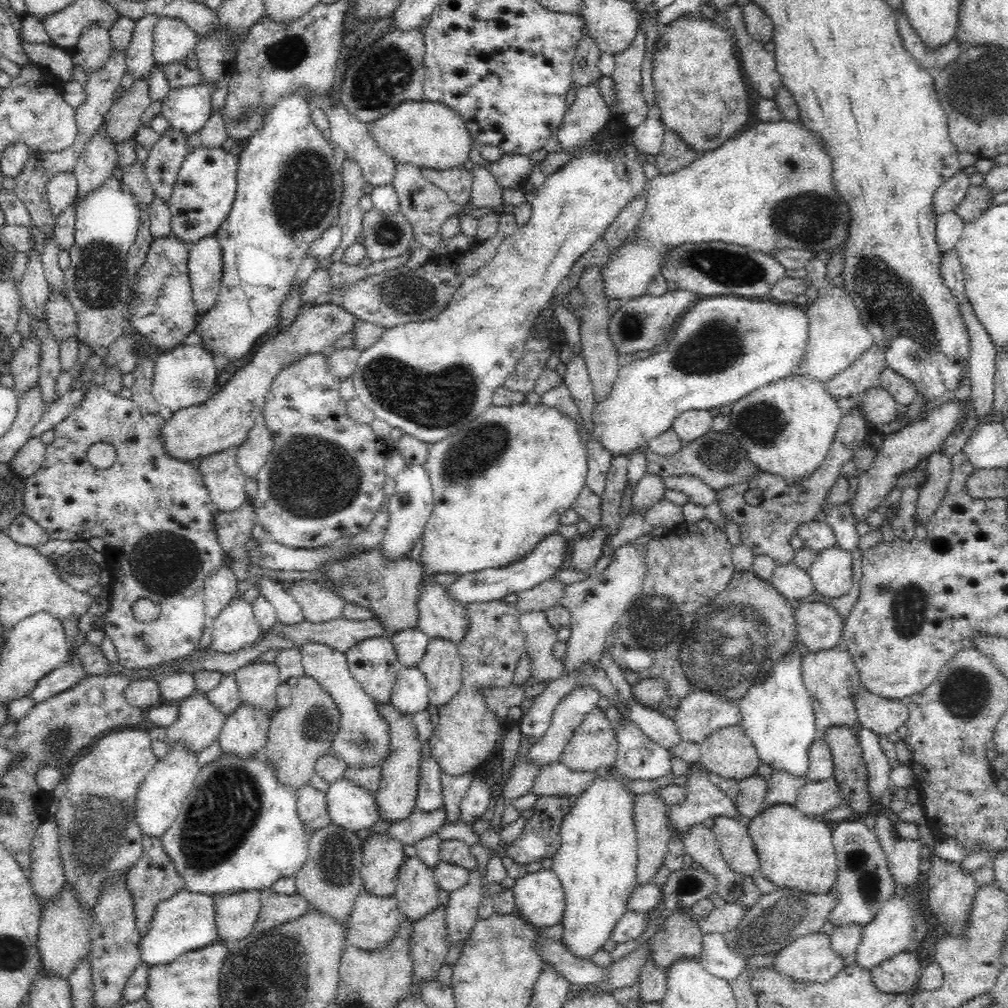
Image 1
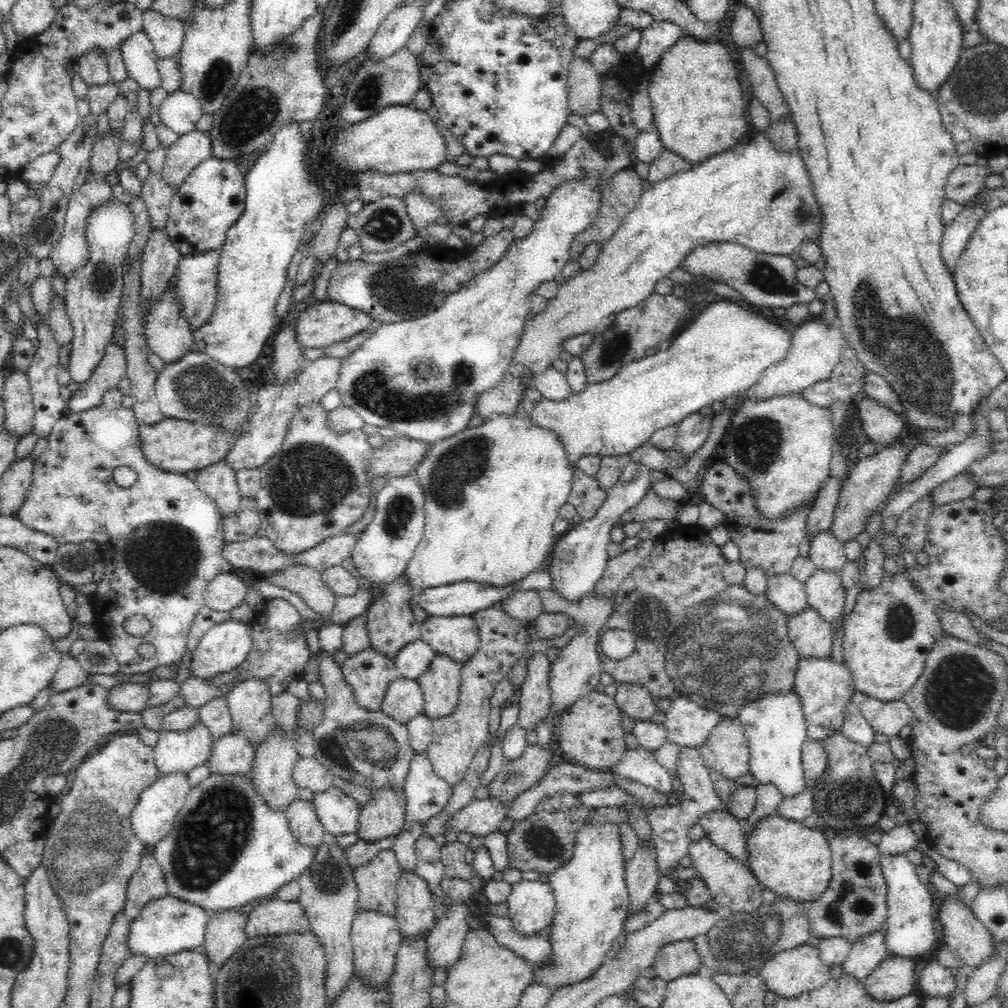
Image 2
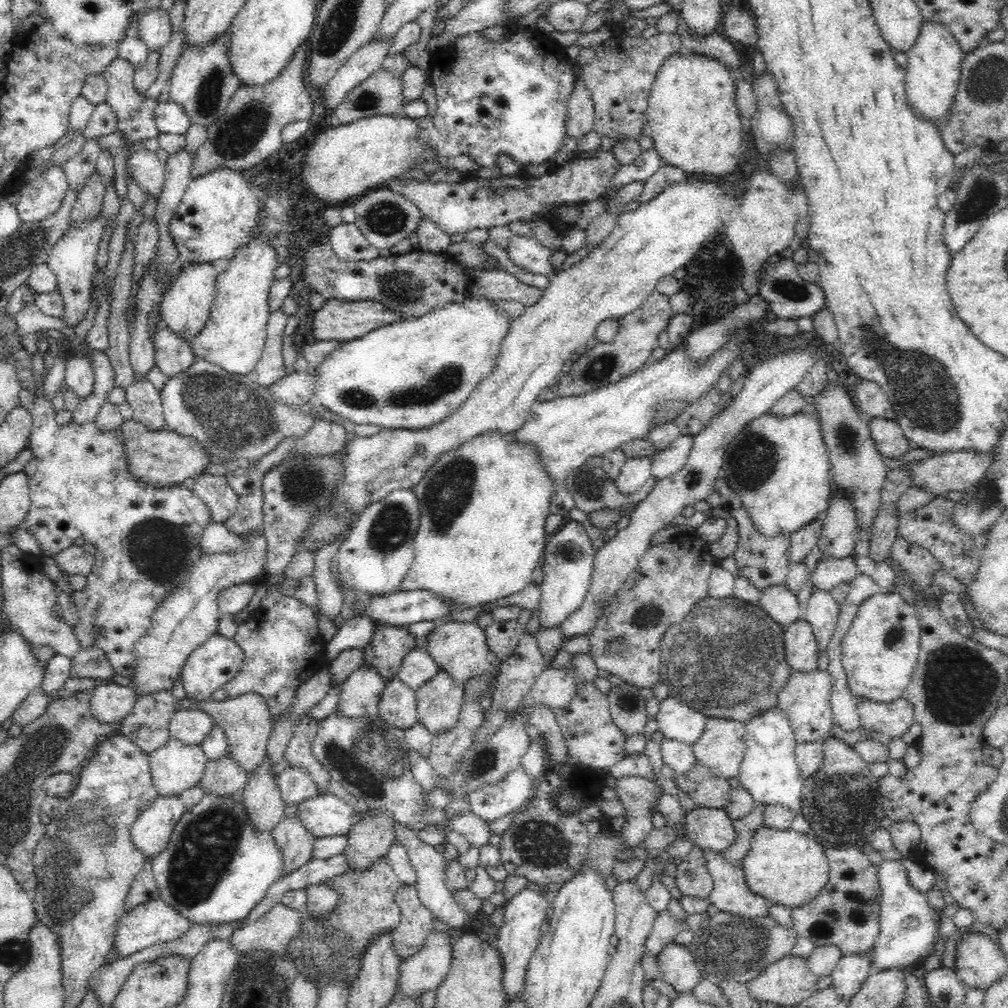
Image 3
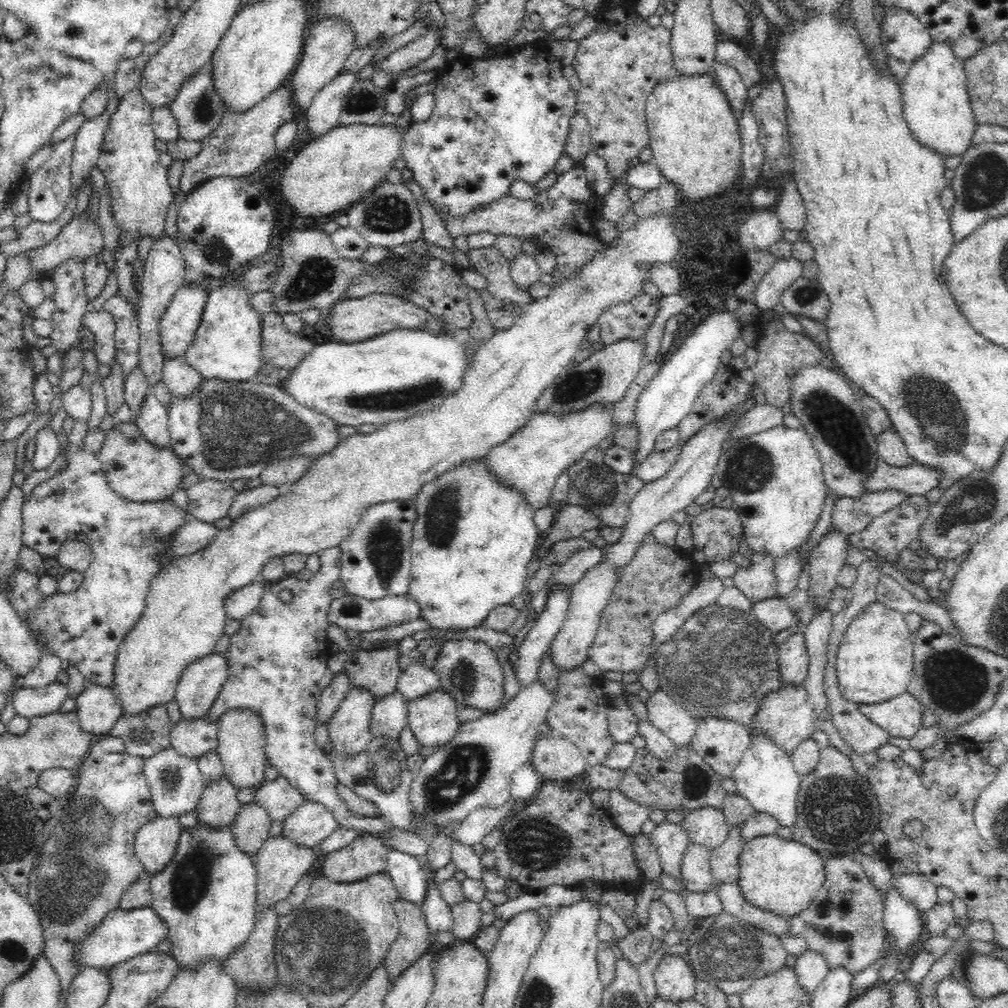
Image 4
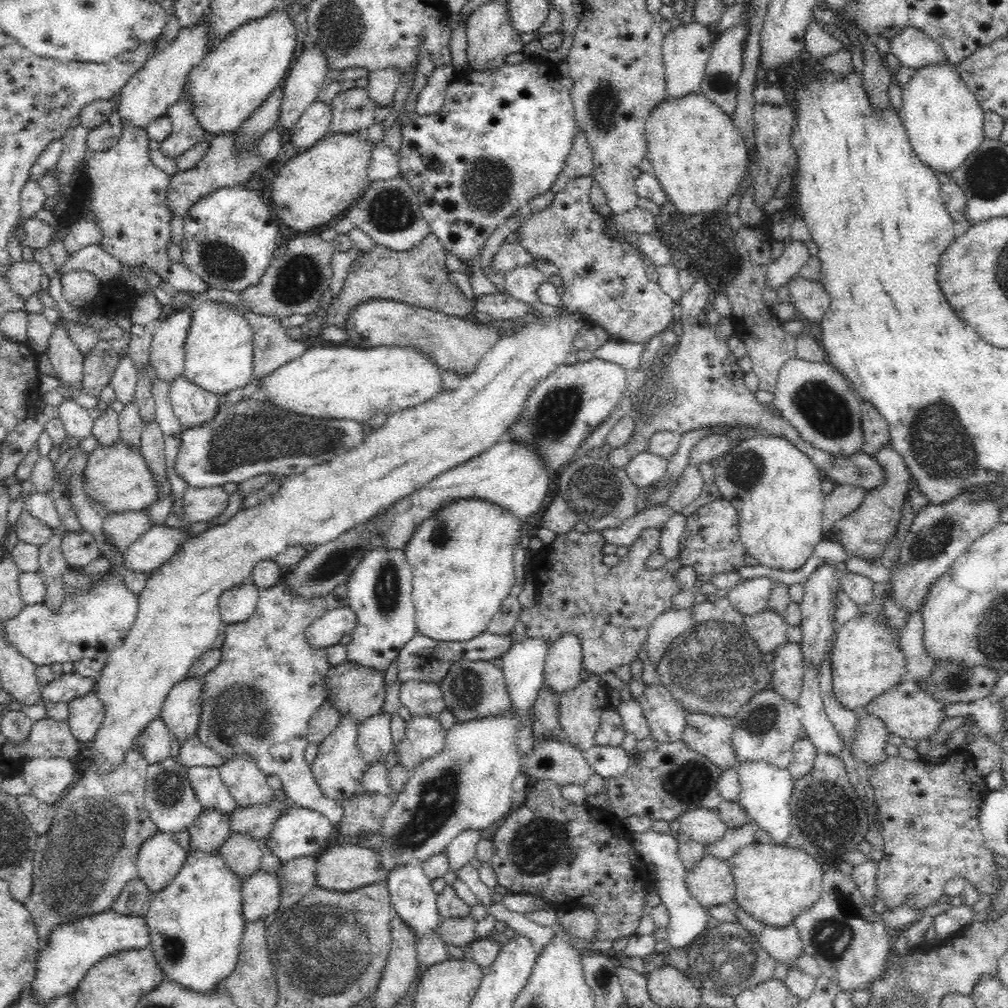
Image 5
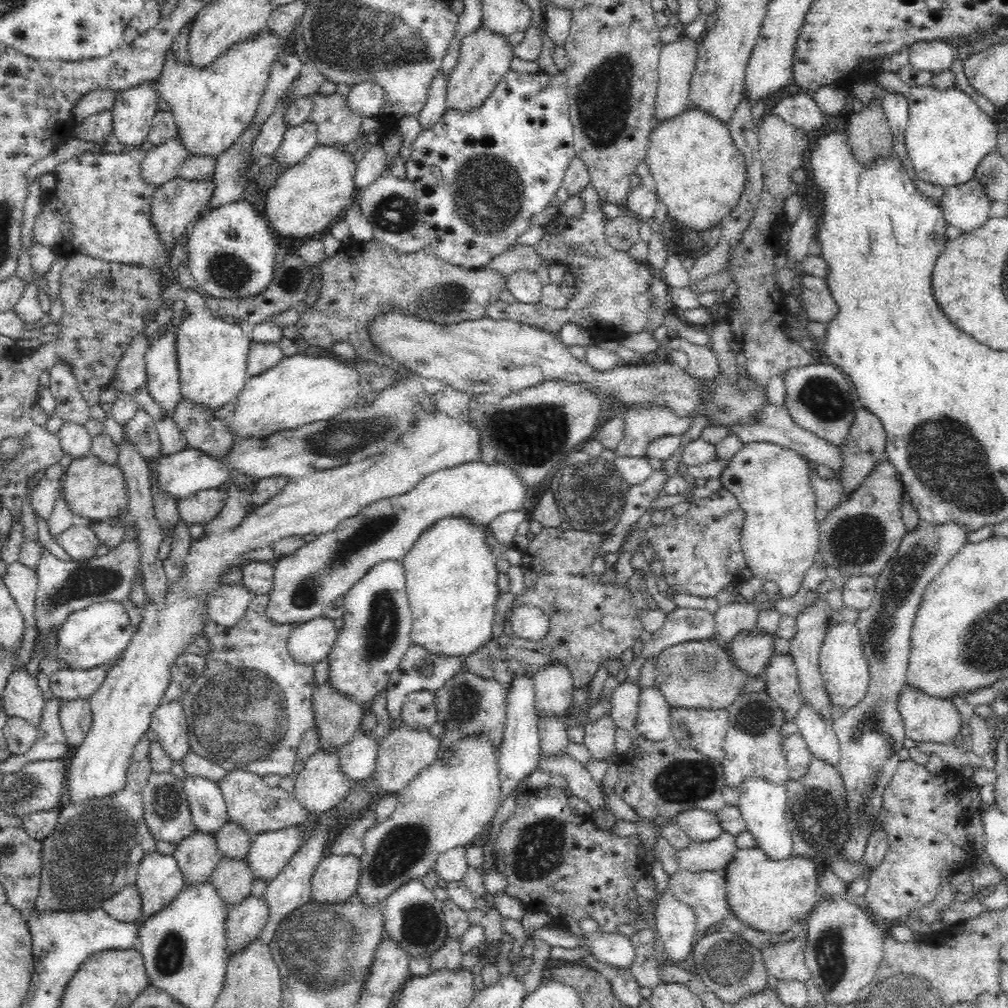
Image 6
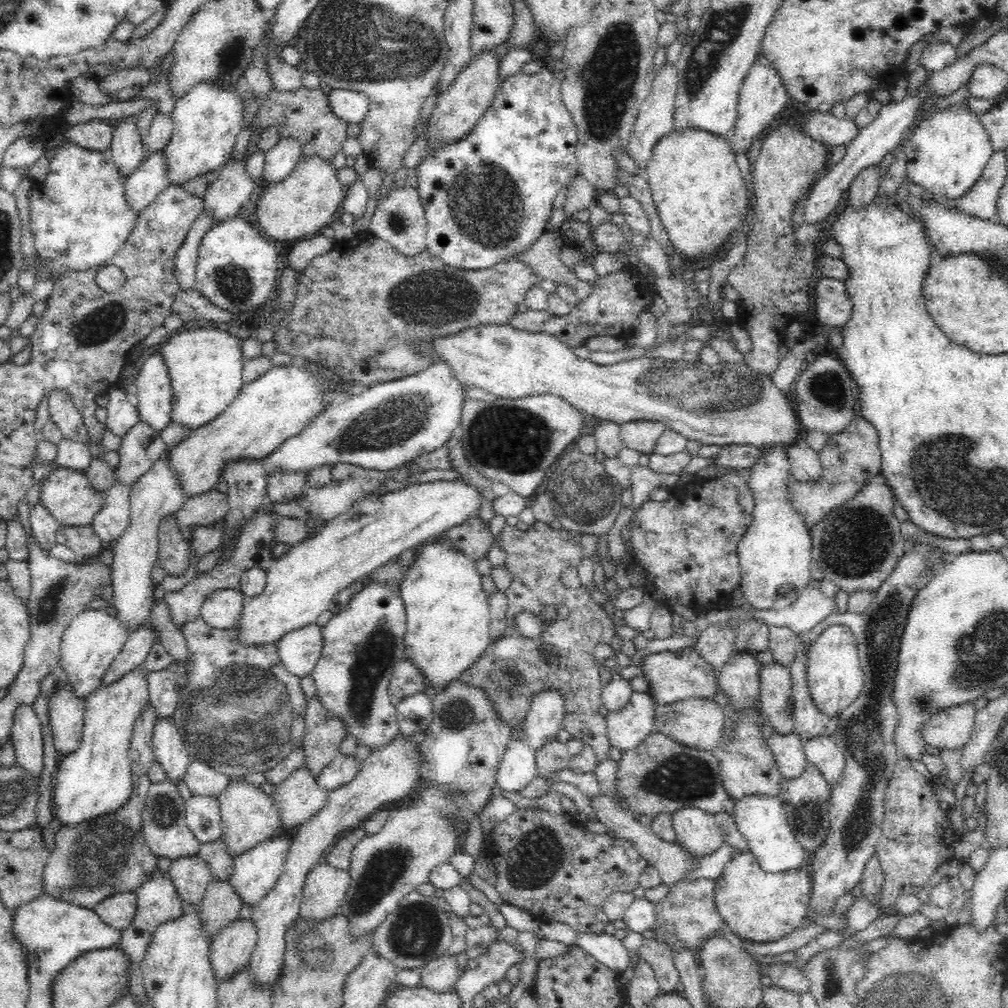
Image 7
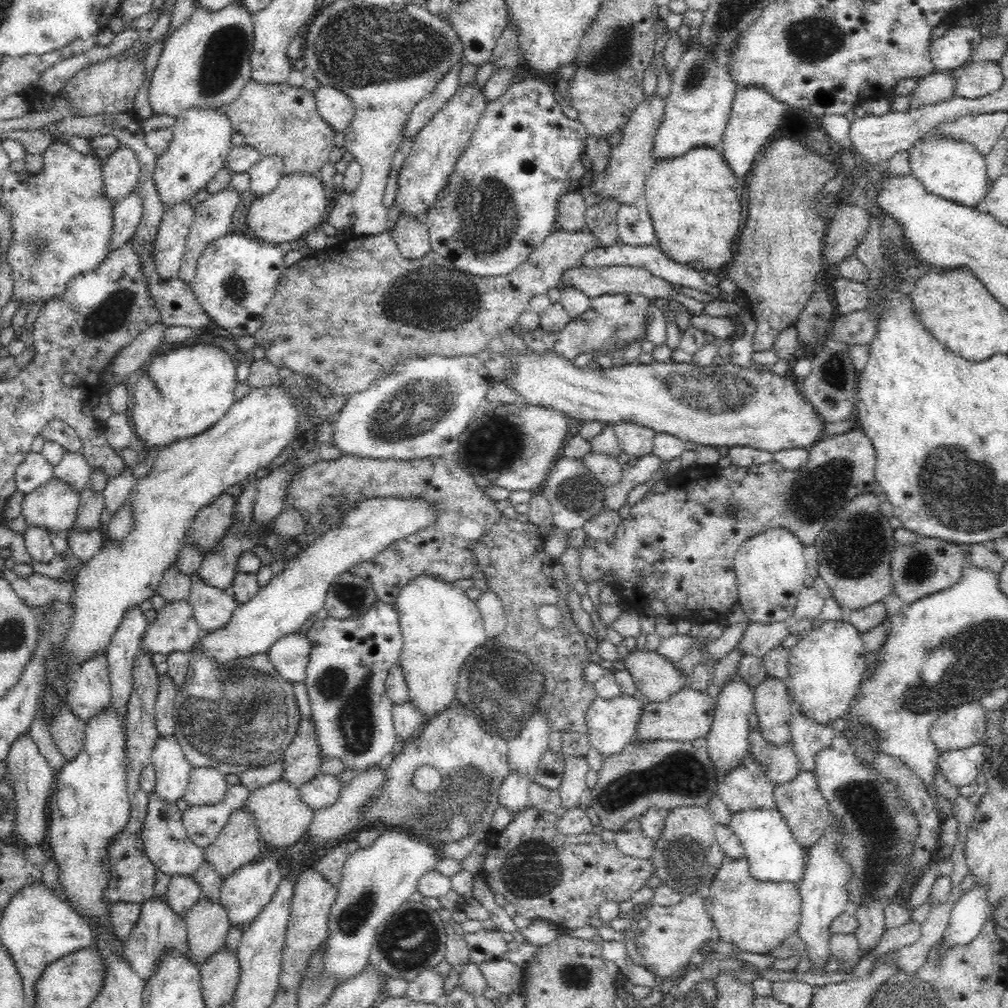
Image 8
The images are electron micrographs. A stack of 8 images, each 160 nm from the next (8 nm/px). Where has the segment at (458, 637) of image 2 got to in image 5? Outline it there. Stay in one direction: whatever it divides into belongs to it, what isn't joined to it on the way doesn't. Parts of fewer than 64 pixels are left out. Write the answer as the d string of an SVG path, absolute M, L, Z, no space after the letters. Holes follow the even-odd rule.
M462 658L448 668L446 676L439 682L439 687L443 692L447 708L451 709L455 716L455 722L500 716L508 712L512 706L503 670L495 661L470 661Z

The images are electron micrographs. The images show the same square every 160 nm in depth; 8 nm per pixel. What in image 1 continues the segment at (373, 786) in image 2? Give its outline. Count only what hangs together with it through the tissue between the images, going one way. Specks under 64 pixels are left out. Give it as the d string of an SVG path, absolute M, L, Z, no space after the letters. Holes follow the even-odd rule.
M306 642L300 646L305 674L315 678L332 696L341 712L340 730L332 739L329 754L341 758L348 766L381 764L390 754L389 729L386 721L376 711L376 701L366 694L349 671L347 656L320 642Z

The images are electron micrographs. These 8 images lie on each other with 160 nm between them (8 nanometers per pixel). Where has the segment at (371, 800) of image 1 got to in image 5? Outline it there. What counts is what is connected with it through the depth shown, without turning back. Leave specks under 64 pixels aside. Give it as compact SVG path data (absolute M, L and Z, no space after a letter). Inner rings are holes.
M293 805L274 823L267 836L267 845L282 863L303 856L313 855L316 857L326 842L334 840L335 835L332 830L334 830L333 824L317 810Z

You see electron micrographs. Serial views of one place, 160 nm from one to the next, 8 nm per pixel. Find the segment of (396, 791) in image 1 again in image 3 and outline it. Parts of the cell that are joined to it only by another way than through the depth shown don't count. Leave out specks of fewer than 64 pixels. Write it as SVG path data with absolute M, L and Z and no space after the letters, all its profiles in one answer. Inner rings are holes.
M370 808L366 812L357 814L355 823L347 832L347 847L343 852L348 859L349 866L352 870L366 870L372 862L376 862L378 858L386 856L388 850L395 840L395 824L398 823L387 810L379 808Z

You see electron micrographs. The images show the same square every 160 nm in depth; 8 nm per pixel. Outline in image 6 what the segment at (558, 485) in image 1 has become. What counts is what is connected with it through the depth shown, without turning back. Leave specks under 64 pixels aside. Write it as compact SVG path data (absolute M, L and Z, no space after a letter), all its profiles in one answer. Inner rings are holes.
M443 517L418 537L402 560L413 616L411 639L432 654L467 657L494 638L491 626L495 605L501 594L497 585L500 573L497 564L500 561L487 541L487 528L489 526L464 517Z

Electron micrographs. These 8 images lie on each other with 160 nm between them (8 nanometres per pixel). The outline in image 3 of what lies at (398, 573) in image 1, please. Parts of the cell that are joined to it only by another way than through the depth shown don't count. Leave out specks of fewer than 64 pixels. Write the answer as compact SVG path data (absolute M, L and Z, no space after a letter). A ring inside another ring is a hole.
M375 622L372 640L364 648L365 664L375 668L384 678L394 678L402 658L416 646L417 638L406 626Z

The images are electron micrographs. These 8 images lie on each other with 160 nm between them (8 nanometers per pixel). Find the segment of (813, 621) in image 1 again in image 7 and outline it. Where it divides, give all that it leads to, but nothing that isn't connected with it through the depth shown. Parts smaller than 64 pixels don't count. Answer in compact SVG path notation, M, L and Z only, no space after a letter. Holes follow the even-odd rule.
M775 660L760 667L758 703L780 735L794 732L792 681L788 666Z

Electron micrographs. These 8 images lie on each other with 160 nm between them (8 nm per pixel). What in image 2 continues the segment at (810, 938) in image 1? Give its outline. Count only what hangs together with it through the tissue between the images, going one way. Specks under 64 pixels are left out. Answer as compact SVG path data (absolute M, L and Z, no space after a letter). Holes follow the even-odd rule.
M806 943L791 950L778 952L762 966L760 975L767 990L784 998L795 998L810 990L820 989L832 979L831 968L822 961L818 946L812 947Z

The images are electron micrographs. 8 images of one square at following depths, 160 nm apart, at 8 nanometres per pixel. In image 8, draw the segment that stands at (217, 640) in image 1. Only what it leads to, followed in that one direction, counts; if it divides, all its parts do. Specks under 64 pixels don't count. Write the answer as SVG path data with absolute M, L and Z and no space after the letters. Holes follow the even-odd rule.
M175 736L159 738L152 748L151 764L154 765L156 771L156 786L153 791L162 800L168 802L176 802L178 798L182 798L193 766L186 760L184 751Z

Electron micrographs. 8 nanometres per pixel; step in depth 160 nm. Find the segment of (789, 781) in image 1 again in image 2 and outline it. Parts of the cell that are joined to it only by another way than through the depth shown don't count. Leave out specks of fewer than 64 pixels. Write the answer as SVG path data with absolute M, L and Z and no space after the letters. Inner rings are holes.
M762 782L756 787L757 801L753 813L742 821L746 836L762 820L762 817L766 818L766 816L776 813L779 804L786 798L772 782Z

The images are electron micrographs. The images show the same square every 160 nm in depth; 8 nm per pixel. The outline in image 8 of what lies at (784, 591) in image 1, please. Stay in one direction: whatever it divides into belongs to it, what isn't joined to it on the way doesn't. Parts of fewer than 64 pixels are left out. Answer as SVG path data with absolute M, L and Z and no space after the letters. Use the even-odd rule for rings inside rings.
M736 672L724 686L720 686L712 728L710 734L705 737L708 754L717 768L719 776L730 772L730 768L738 766L740 760L748 754L751 732L748 717L754 713L754 710L753 687L739 676L739 672Z

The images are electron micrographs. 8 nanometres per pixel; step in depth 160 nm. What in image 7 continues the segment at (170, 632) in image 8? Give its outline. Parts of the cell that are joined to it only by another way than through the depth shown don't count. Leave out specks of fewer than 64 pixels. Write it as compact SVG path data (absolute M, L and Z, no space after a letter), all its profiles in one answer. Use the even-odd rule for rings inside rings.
M260 514L256 516L240 534L240 538L234 544L234 550L230 554L230 558L221 560L214 567L206 572L198 573L193 580L184 586L178 592L167 592L165 598L168 603L171 616L178 626L182 626L184 622L201 616L201 606L205 602L205 599L216 592L216 590L224 589L240 589L241 576L246 570L259 566L260 568L268 568L273 561L272 550L275 546L274 542L274 530L277 526L277 519L280 519L276 514ZM138 628L129 631L126 644L116 658L110 662L110 666L104 670L104 674L100 676L100 686L106 686L114 680L118 680L120 676L124 676L124 672L142 664L156 638L159 638L156 630L148 631L148 629Z

